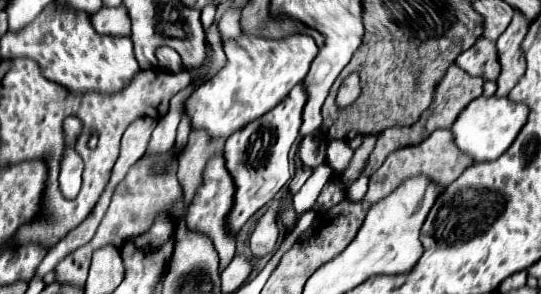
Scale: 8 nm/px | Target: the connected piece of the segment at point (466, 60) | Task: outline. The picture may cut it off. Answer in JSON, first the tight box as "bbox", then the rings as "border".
{"bbox":[456,38,500,80],"border":[[[480,38],[472,48],[462,52],[456,58],[456,64],[470,76],[478,76],[484,80],[496,80],[500,74],[496,44],[486,38]]]}

